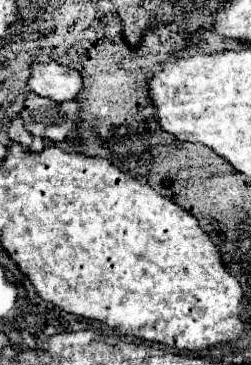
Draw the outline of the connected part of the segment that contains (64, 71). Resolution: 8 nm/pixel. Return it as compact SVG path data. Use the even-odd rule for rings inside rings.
M30 63L28 87L52 101L70 101L82 91L82 77L78 71L58 63Z

